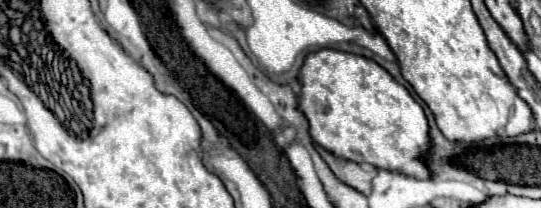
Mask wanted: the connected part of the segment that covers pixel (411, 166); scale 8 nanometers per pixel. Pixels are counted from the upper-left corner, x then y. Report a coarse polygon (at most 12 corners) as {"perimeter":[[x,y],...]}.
{"perimeter":[[320,50],[298,106],[334,156],[432,178],[422,106],[382,66]]}

